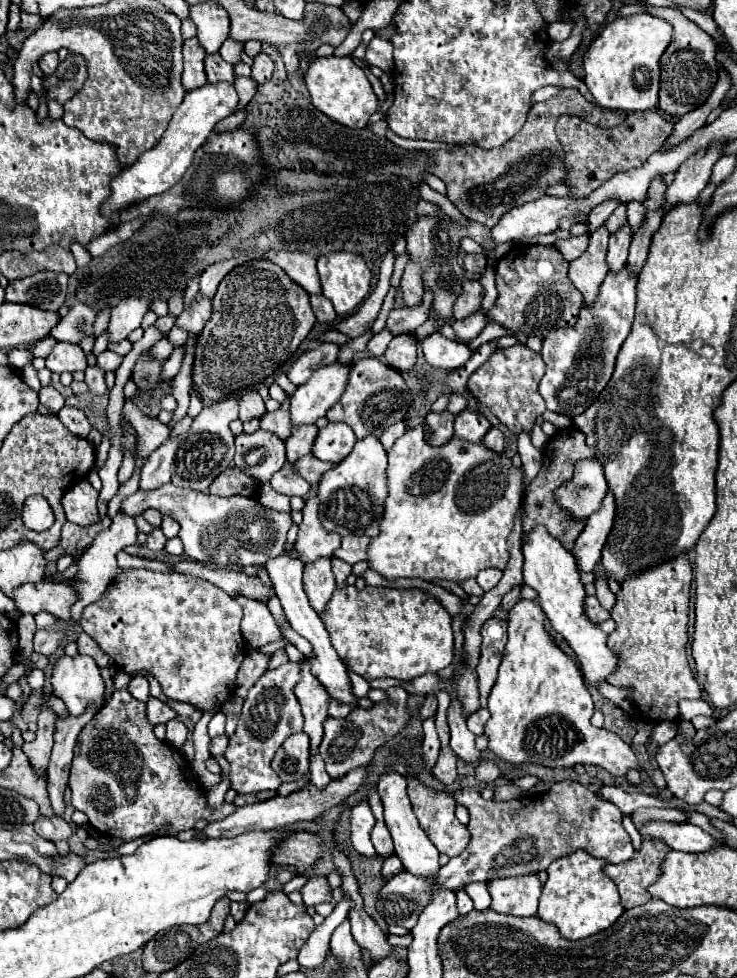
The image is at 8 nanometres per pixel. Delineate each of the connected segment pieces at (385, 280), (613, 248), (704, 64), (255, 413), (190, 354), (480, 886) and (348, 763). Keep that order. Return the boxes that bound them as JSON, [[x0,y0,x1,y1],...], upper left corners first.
[[332,248,394,338],[608,224,632,272],[648,6,718,116],[230,390,266,422],[170,334,194,426],[464,882,490,910],[320,686,410,778]]

